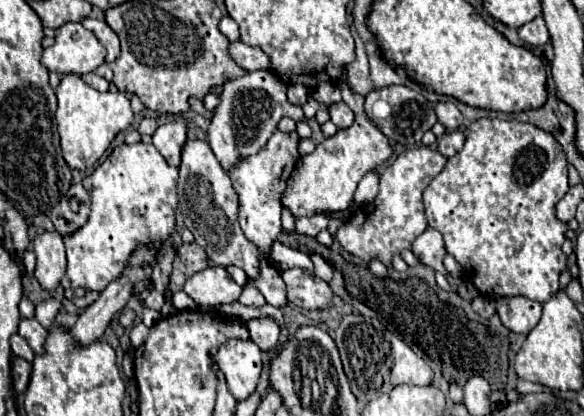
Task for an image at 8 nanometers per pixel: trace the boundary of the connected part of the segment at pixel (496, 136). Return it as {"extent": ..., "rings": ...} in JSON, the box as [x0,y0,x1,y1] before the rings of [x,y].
{"extent":[424,119,568,301],"rings":[[[480,119],[470,123],[464,129],[464,147],[460,153],[456,153],[454,157],[448,159],[446,167],[432,179],[432,183],[426,187],[424,191],[424,207],[426,207],[426,217],[428,217],[428,225],[438,229],[446,241],[446,249],[448,253],[454,255],[454,259],[462,265],[464,269],[464,279],[470,281],[472,285],[478,287],[478,291],[482,295],[490,295],[490,297],[506,297],[506,295],[524,295],[528,299],[534,301],[548,301],[556,291],[558,291],[558,277],[560,273],[566,269],[566,255],[562,253],[562,243],[564,243],[564,233],[566,233],[566,223],[562,223],[556,217],[556,203],[564,197],[564,193],[568,191],[568,177],[566,177],[566,155],[562,151],[562,145],[550,135],[544,133],[542,129],[538,129],[536,125],[530,123],[522,123],[516,119]]]}

